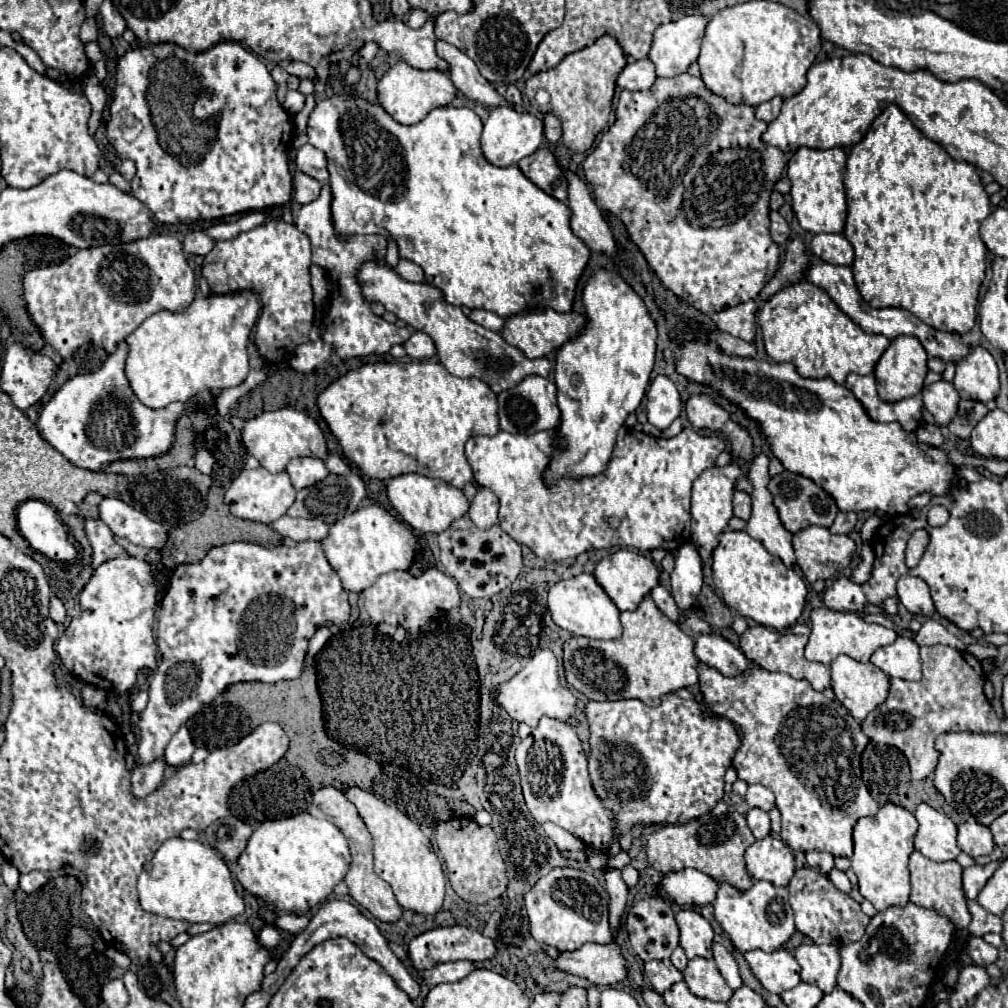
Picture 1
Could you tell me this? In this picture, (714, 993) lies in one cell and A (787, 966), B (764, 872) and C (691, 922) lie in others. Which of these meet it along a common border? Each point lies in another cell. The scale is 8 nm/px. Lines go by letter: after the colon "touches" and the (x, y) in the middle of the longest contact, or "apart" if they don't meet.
A: apart
B: apart
C: touches (700, 956)

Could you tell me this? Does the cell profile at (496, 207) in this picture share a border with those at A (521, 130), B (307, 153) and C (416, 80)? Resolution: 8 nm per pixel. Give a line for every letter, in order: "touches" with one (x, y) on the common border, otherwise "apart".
A: touches (484, 155)
B: touches (325, 157)
C: touches (407, 124)

